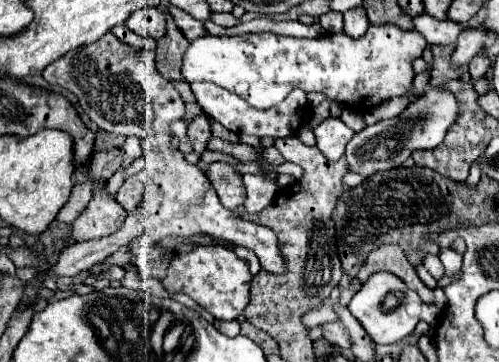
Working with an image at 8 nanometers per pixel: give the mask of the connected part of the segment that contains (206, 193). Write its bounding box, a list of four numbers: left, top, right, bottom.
[42,32,284,276]

